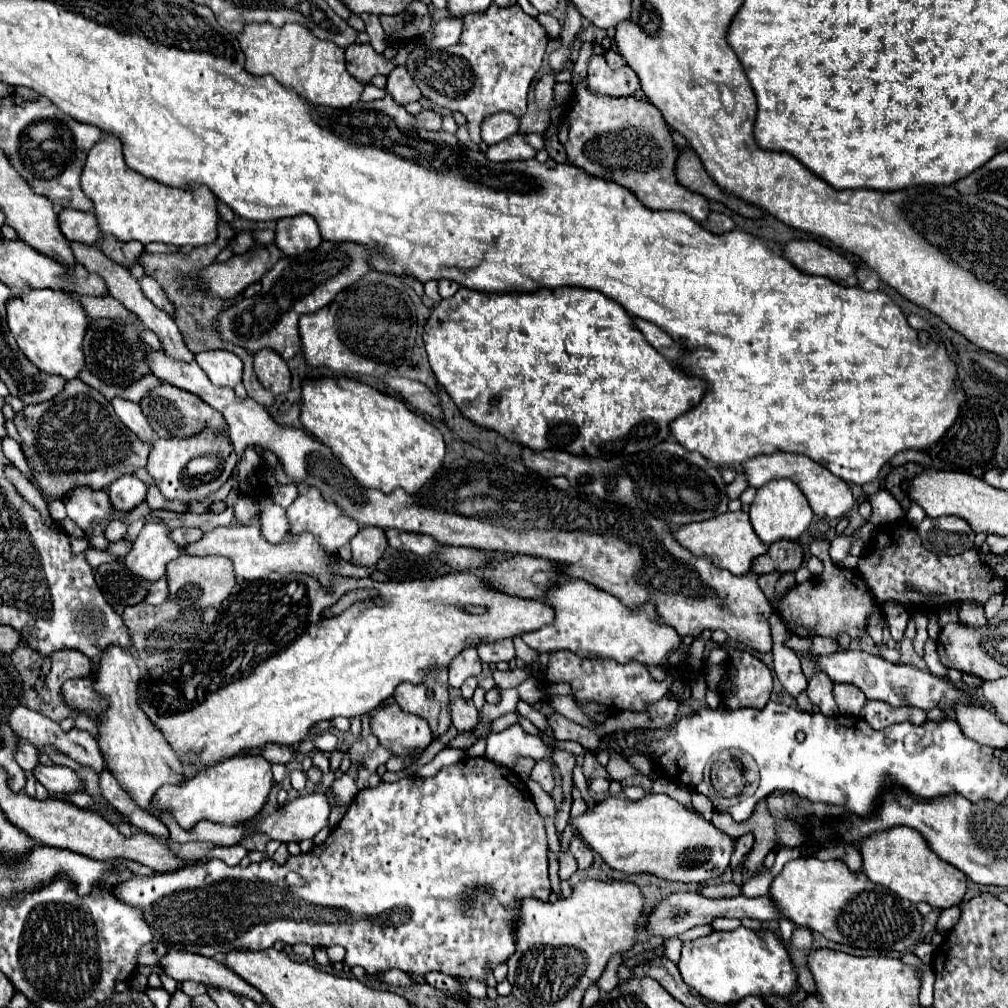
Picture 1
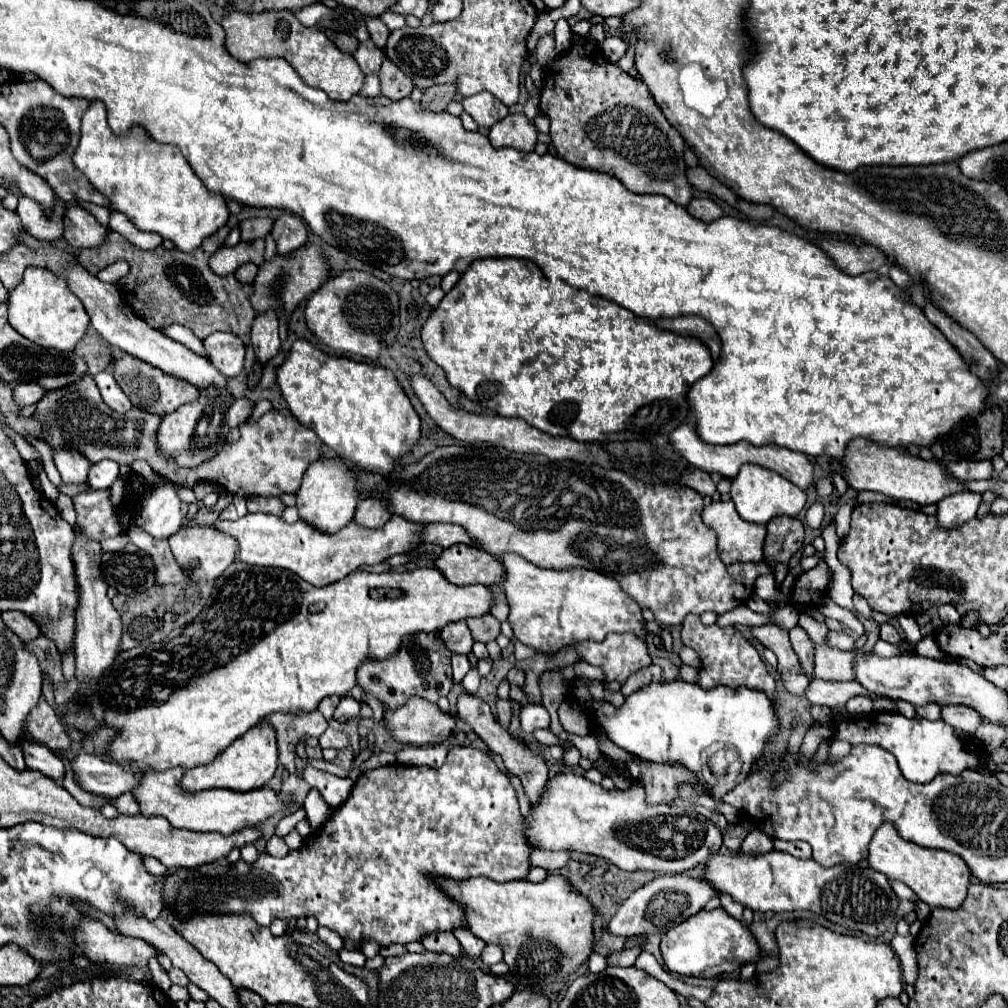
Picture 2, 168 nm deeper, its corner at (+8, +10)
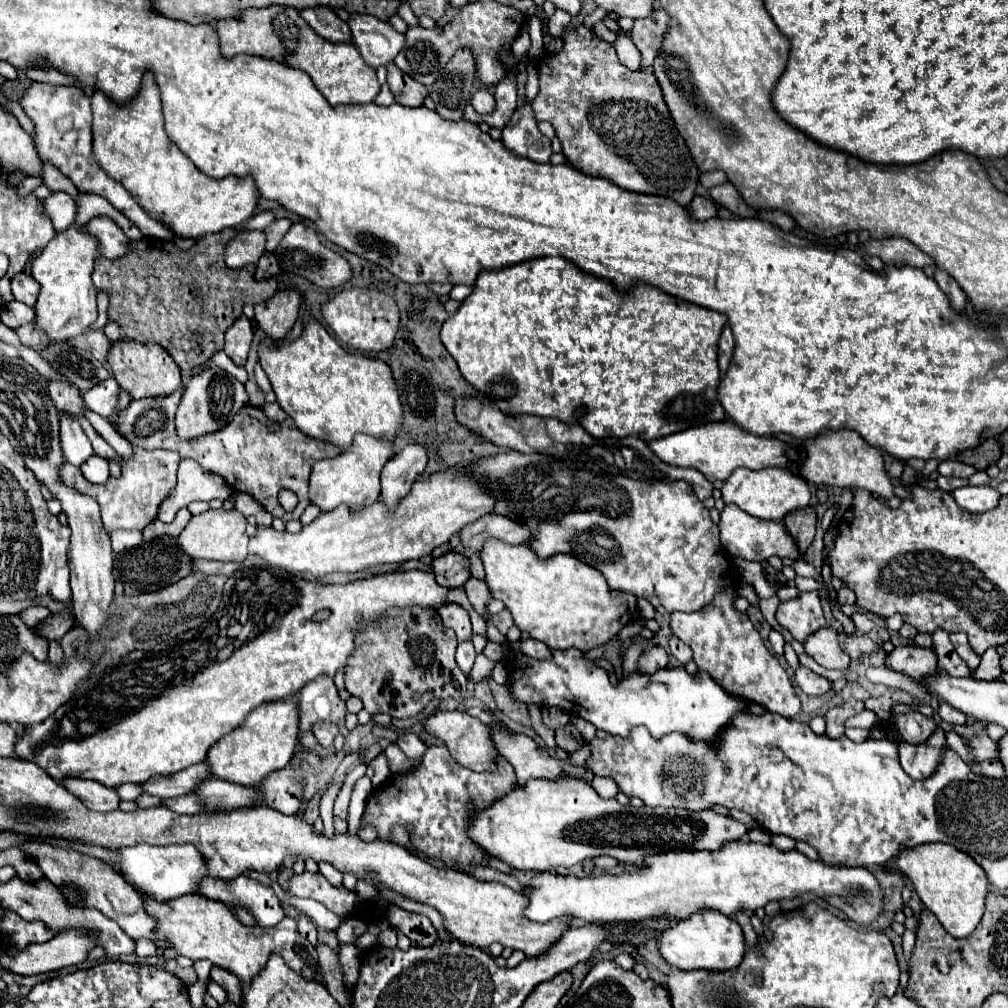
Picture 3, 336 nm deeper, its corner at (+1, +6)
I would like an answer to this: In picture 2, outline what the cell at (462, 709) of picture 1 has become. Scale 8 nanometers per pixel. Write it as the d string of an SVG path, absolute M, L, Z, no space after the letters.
M461 693L461 695L457 697L457 715L459 715L459 719L463 719L463 721L487 743L487 747L489 747L491 751L495 751L495 753L499 753L499 755L503 757L507 771L513 773L513 775L517 775L517 777L521 779L527 797L531 799L531 803L537 803L537 799L541 797L541 789L545 787L545 781L547 781L547 765L545 765L545 761L543 761L539 755L533 755L533 753L531 753L527 747L523 747L521 743L517 743L517 741L509 735L509 731L505 731L505 729L497 723L497 719L493 717L493 713L489 713L489 705L487 705L483 699L479 699L479 697L475 697L475 695L469 695L469 693Z

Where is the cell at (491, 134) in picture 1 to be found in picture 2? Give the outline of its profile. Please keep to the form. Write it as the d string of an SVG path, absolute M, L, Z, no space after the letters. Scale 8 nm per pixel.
M477 93L473 97L465 97L463 101L463 109L473 117L473 121L479 127L493 127L497 121L505 119L509 115L507 105L503 105L497 97L493 97L491 93Z

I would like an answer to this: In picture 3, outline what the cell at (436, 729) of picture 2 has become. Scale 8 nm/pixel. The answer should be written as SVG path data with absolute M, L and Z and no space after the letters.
M438 711L436 715L432 715L428 721L426 721L426 729L442 739L450 751L450 755L464 767L472 769L472 771L490 771L494 773L496 771L496 757L498 757L498 751L496 751L496 745L492 741L492 729L488 725L484 725L480 719L476 717L470 717L468 713L464 711Z

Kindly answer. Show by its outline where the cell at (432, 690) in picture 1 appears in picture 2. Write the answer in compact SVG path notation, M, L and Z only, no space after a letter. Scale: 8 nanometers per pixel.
M417 633L411 637L403 637L397 655L383 661L361 663L361 667L357 669L357 683L389 709L401 707L413 695L437 703L439 697L447 697L453 683L451 653L445 649L439 633Z

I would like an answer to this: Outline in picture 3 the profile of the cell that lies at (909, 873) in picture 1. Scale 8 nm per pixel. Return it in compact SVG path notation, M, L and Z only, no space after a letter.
M918 845L912 849L902 849L900 857L894 859L894 865L896 863L900 871L910 877L924 907L938 917L942 927L952 937L966 937L976 929L988 895L986 873L980 865L976 865L976 861L952 845Z

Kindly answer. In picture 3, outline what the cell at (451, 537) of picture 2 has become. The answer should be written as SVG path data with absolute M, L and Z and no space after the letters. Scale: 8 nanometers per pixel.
M498 513L484 515L478 521L466 525L460 531L460 535L462 535L464 547L470 547L474 551L480 551L482 543L490 537L496 537L496 539L512 543L512 545L528 543L532 539L532 533L524 523L512 521L510 517L504 517L504 515L498 515Z

